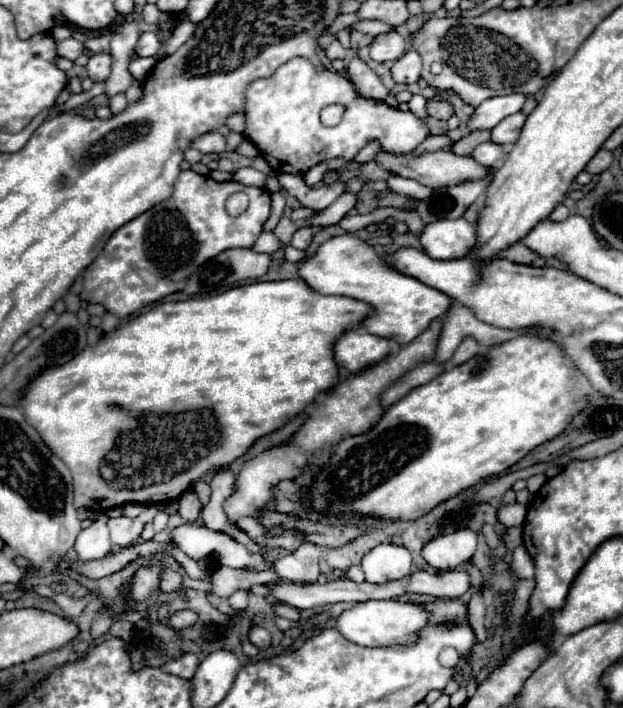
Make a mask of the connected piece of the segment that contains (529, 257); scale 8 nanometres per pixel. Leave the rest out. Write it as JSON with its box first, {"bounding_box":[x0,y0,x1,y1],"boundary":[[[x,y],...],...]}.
{"bounding_box":[500,243,546,267],"boundary":[[[516,243],[516,245],[508,247],[506,251],[500,253],[500,257],[508,259],[512,263],[522,263],[522,265],[532,265],[532,267],[544,267],[546,265],[544,257],[540,257],[538,253],[534,253],[532,249],[528,249],[522,243]]]}

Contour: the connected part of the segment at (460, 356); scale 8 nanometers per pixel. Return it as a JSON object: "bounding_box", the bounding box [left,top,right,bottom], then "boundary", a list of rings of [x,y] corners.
{"bounding_box":[450,337,480,365],"boundary":[[[466,337],[466,339],[460,343],[460,347],[456,349],[454,357],[450,359],[450,365],[462,365],[462,363],[466,363],[468,359],[472,359],[478,351],[480,351],[478,341],[476,341],[474,337]]]}

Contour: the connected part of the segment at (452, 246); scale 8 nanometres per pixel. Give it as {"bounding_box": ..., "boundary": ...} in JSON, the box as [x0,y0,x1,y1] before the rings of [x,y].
{"bounding_box":[420,217,476,259],"boundary":[[[464,217],[438,219],[424,225],[420,245],[432,259],[458,259],[466,257],[476,245],[474,225]]]}

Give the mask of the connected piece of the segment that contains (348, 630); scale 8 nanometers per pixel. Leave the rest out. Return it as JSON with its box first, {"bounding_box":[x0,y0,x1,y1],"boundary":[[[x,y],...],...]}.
{"bounding_box":[336,601,428,647],"boundary":[[[366,601],[358,603],[352,609],[342,611],[336,617],[336,631],[340,631],[348,641],[364,647],[384,647],[384,645],[402,645],[412,643],[418,637],[418,631],[426,625],[428,613],[416,603],[390,601]]]}

